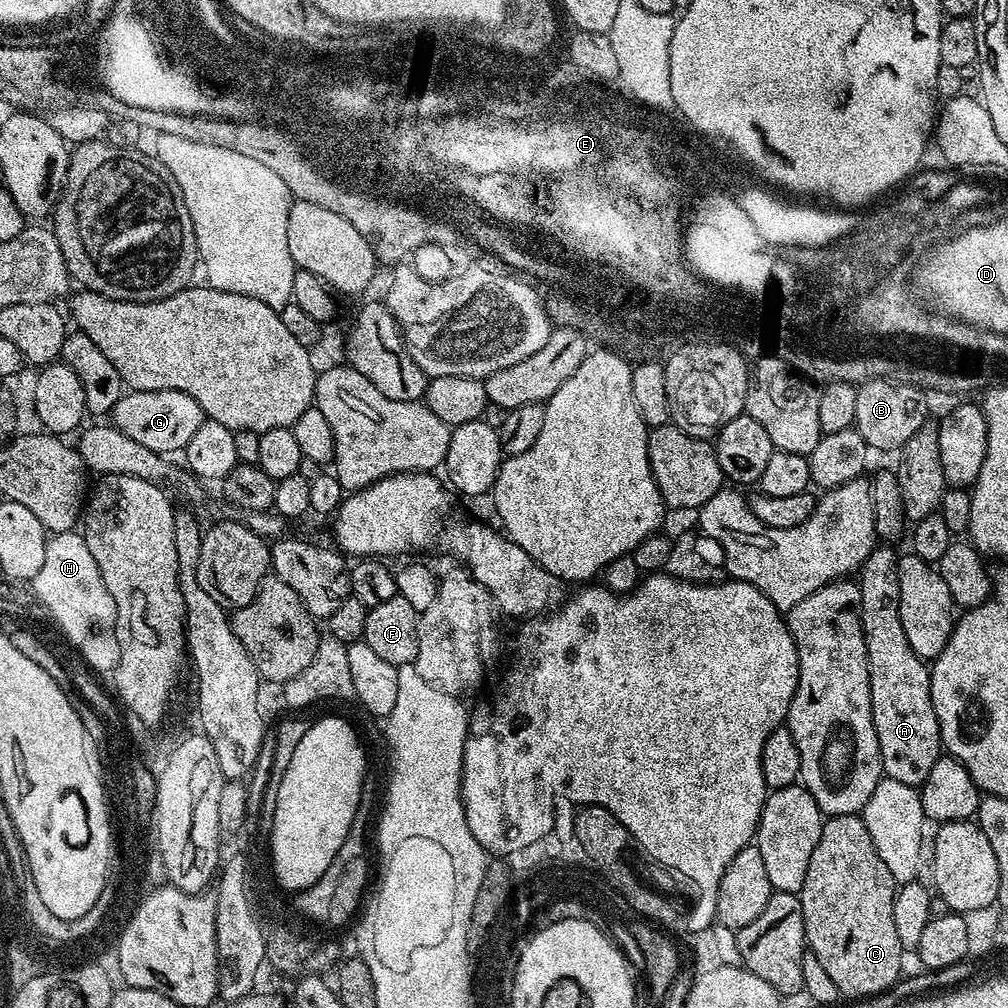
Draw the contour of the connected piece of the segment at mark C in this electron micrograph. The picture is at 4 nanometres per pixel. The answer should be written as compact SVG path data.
M860 814L855 816L829 816L822 826L822 838L810 854L810 866L806 866L806 882L798 893L802 902L804 938L807 947L822 962L822 970L830 974L834 986L848 998L869 998L887 992L900 980L906 949L898 942L898 930L894 927L894 898L898 885L893 874L882 862L866 822Z

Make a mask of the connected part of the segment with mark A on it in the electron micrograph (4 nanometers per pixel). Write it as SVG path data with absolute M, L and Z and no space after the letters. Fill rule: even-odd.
M877 546L866 558L858 573L858 583L862 594L860 621L866 638L868 673L870 674L870 694L872 695L872 717L878 734L880 767L883 775L906 786L916 788L927 784L930 770L936 768L942 759L940 727L934 714L934 702L930 698L930 668L925 660L910 647L906 630L902 630L902 614L898 614L898 562L900 556L892 546Z

